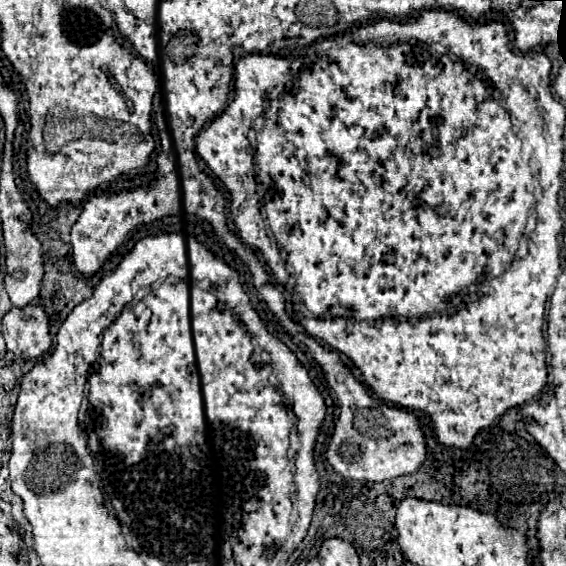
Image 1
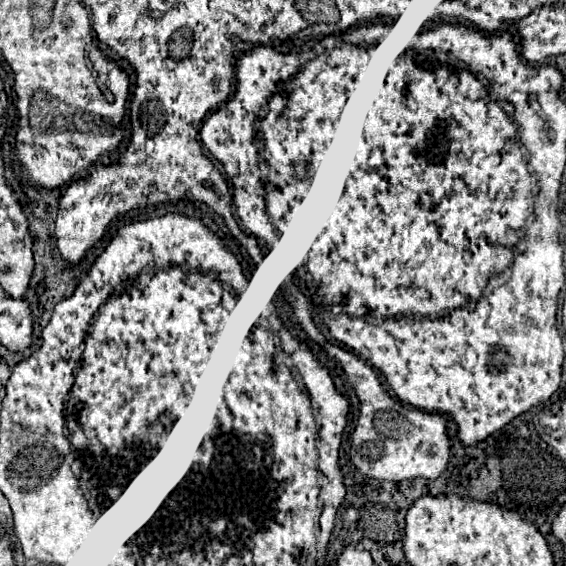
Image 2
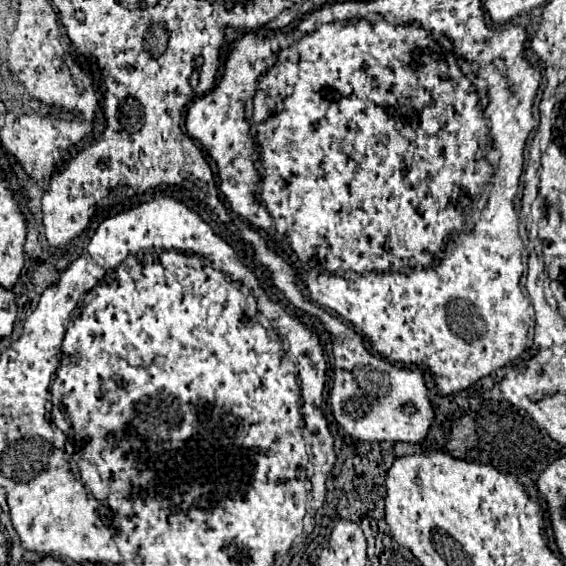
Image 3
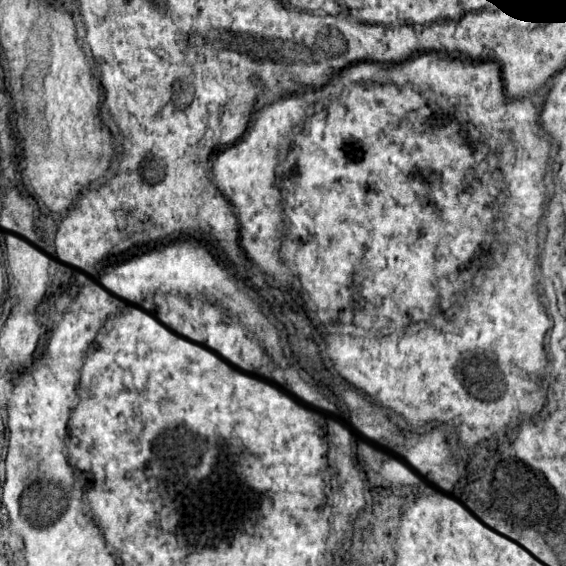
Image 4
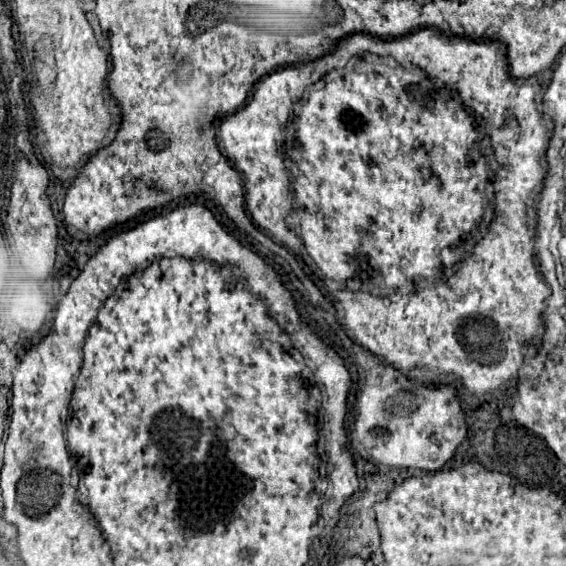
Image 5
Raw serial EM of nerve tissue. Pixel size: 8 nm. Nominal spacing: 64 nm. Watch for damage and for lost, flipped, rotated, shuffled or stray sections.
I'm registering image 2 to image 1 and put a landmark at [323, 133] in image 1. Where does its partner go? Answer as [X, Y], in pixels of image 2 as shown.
[320, 126]

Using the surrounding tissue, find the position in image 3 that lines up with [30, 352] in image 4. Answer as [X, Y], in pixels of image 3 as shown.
[11, 321]

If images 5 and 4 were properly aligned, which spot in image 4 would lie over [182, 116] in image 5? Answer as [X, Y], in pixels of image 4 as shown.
[178, 148]

